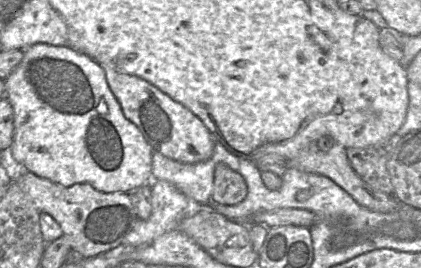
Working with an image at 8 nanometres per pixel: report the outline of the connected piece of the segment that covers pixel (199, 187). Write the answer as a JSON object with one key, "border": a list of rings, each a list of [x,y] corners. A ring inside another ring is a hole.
{"border":[[[216,141],[212,156],[198,163],[182,163],[165,157],[158,151],[153,152],[152,156],[152,180],[165,180],[174,185],[193,203],[209,204],[213,192],[214,171],[218,163],[228,165],[232,170],[237,171],[240,168],[240,158]]]}

